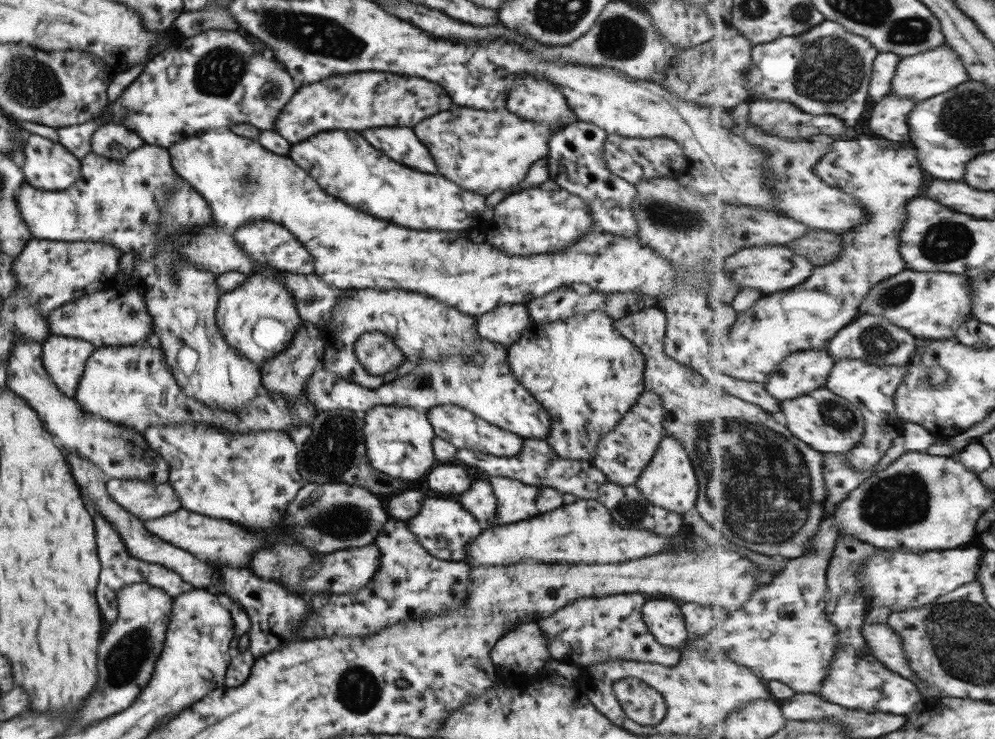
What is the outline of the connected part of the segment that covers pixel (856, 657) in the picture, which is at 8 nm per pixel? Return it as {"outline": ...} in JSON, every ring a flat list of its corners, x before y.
{"outline":[[840,536,836,544,827,570,830,597,826,610,828,619,838,630,838,647,831,672,824,680,825,688,821,688,818,695,847,709,908,716,922,701,922,692,915,682,890,671,873,652,869,653,871,648,862,633,870,600,862,590,858,568,867,556,878,553,877,547,868,542,865,544,854,536]]}

